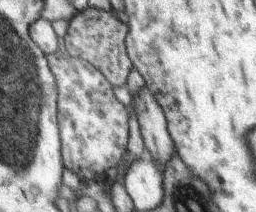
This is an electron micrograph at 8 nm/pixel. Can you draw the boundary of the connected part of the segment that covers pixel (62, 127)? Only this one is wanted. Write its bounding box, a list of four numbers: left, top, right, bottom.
[47,50,129,183]

